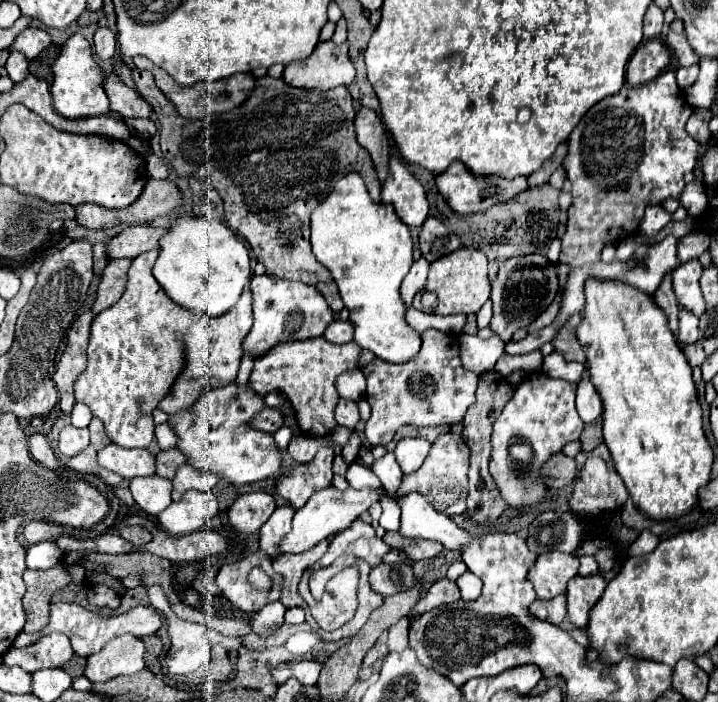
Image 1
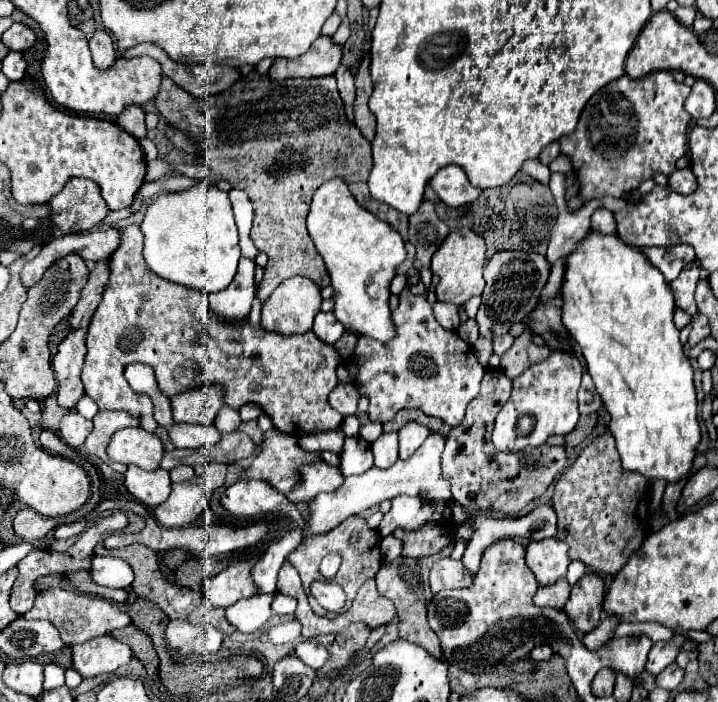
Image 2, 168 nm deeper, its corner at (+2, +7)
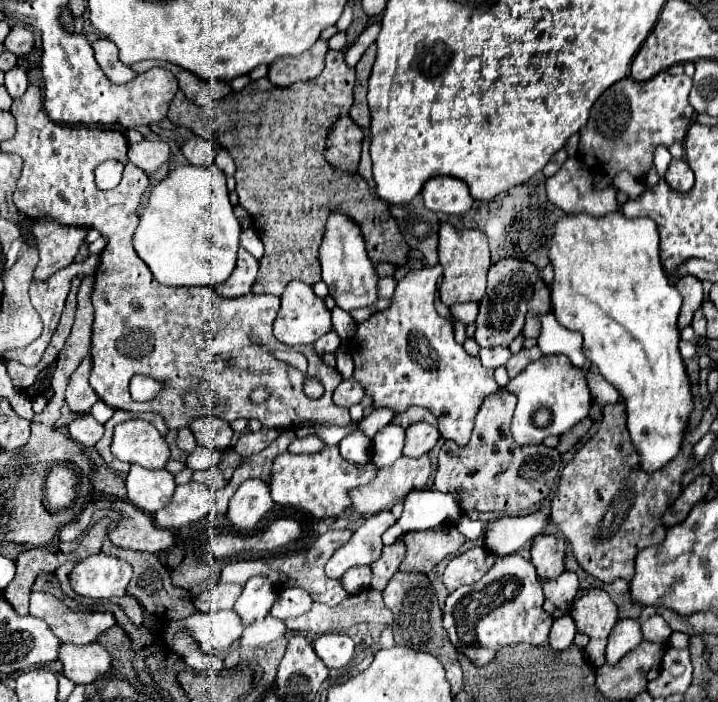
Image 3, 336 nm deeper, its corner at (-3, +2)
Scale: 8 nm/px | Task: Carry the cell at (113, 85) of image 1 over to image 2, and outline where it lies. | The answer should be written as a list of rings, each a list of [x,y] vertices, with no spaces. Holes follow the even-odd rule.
[[[127,107],[119,117],[117,117],[119,127],[123,127],[127,133],[131,133],[135,139],[141,139],[147,135],[145,129],[145,113],[141,107]]]

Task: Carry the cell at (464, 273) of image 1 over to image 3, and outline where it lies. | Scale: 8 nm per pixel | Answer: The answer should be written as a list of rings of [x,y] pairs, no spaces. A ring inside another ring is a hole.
[[[442,224],[440,226],[440,266],[444,268],[444,278],[440,286],[440,300],[446,306],[458,304],[458,302],[480,302],[480,298],[486,292],[486,272],[490,268],[490,250],[488,250],[488,240],[486,234],[480,230],[456,230],[452,224]]]

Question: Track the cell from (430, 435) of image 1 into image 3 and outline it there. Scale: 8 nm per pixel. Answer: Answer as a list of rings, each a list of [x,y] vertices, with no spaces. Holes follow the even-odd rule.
[[[408,408],[406,412],[396,414],[392,422],[400,424],[402,428],[408,428],[410,424],[416,424],[416,422],[428,422],[430,426],[438,426],[438,420],[432,416],[432,412],[428,412],[424,408]]]

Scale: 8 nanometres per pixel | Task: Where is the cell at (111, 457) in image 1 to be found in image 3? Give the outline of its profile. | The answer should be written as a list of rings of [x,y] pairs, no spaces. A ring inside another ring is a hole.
[[[128,420],[114,428],[112,454],[128,464],[140,464],[150,470],[160,470],[170,460],[170,450],[164,438],[146,420]]]

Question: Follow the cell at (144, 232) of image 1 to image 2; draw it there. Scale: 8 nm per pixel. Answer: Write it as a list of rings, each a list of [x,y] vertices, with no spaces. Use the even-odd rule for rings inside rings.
[[[101,229],[101,231],[93,231],[93,233],[75,233],[75,235],[65,235],[65,237],[53,239],[41,249],[41,253],[31,263],[25,263],[25,267],[19,273],[21,283],[25,289],[31,289],[33,285],[37,285],[43,279],[43,273],[51,265],[55,265],[55,261],[63,259],[63,255],[79,253],[81,259],[85,259],[85,261],[101,261],[101,259],[107,259],[107,255],[111,255],[117,247],[119,247],[119,229]]]

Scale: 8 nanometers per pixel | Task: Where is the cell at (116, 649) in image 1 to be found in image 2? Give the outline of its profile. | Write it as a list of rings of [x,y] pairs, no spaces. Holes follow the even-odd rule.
[[[109,635],[95,637],[81,645],[71,645],[73,669],[81,677],[95,677],[101,673],[111,673],[127,665],[131,657],[133,657],[131,649]]]

